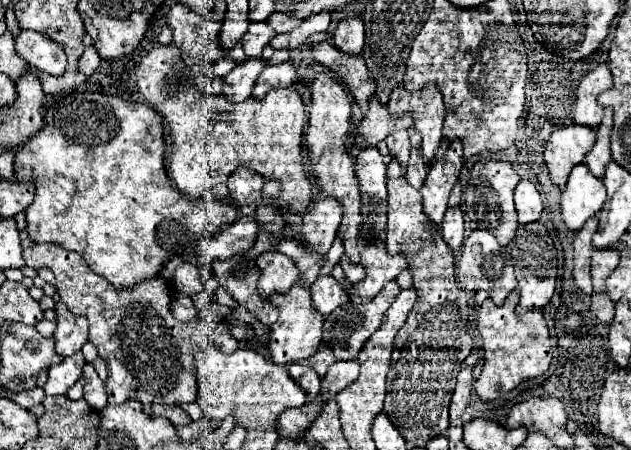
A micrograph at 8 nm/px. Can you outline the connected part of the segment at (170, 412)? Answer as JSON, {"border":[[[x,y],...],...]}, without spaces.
{"border":[[[144,405],[142,411],[150,417],[166,417],[172,425],[188,425],[192,423],[190,415],[182,411],[178,405]]]}

